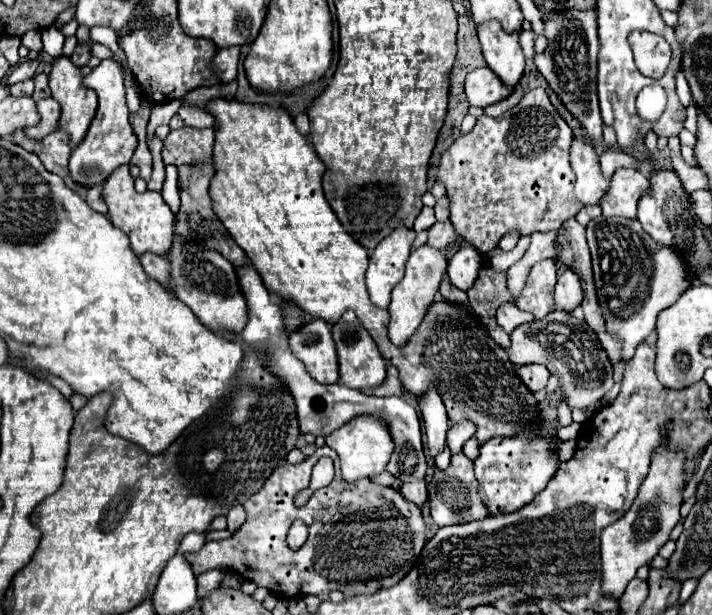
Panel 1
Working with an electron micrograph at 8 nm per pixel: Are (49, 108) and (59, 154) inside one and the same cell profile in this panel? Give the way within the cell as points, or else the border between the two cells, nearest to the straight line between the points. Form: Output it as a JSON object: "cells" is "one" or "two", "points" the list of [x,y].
{"cells":"two","points":[[24,131],[29,138],[41,139],[45,136],[48,136],[51,132],[54,132],[56,129],[58,129]]}

